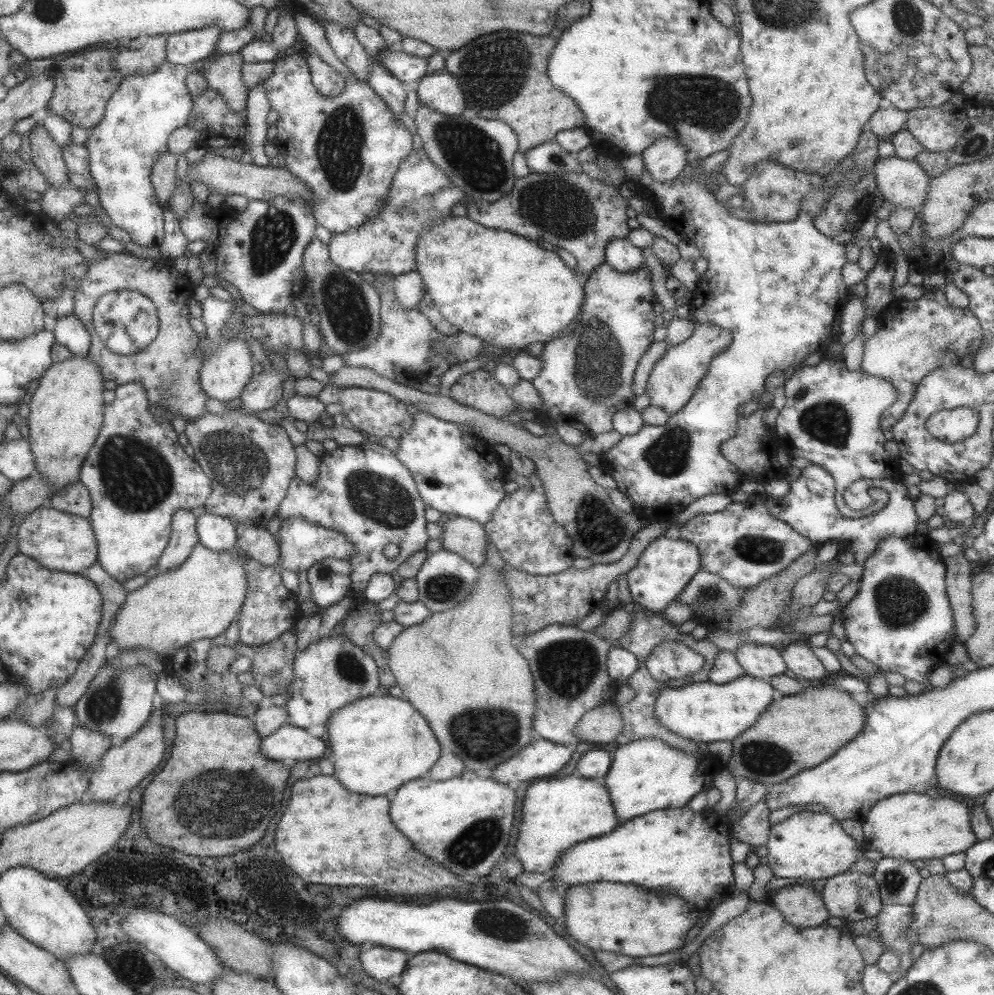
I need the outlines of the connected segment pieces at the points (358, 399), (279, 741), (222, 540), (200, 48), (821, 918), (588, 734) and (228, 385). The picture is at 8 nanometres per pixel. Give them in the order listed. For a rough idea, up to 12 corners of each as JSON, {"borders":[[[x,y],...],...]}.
{"borders":[[[322,368],[316,398],[336,402],[353,428],[380,442],[411,429],[406,403],[386,392],[333,386]],[[285,724],[261,737],[261,755],[290,767],[317,760],[325,742]],[[206,512],[195,530],[215,552],[237,549],[234,522]],[[213,25],[166,37],[166,61],[185,66],[215,50]],[[805,884],[781,887],[771,898],[787,923],[811,928],[829,911]],[[614,702],[587,710],[573,728],[579,742],[611,742],[621,732]],[[229,339],[202,360],[209,398],[240,396],[253,376],[247,343]]]}

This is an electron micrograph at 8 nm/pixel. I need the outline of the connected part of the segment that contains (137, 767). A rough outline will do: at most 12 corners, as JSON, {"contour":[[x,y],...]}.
{"contour":[[163,703],[112,744],[84,801],[111,801],[162,762]]}

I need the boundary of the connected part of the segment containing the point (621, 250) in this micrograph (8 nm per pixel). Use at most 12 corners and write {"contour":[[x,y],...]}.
{"contour":[[611,240],[604,259],[617,272],[644,266],[641,249]]}

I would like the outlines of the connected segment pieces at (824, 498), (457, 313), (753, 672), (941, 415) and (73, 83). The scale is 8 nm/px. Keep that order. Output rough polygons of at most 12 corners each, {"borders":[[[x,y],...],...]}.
{"borders":[[[809,463],[769,514],[858,565],[887,536],[916,533],[914,499],[886,479],[887,504],[859,518],[834,503],[833,477]],[[435,220],[415,271],[497,354],[563,334],[583,284],[557,252]],[[742,643],[733,655],[744,674],[768,680],[786,669],[771,645]],[[961,406],[931,414],[925,428],[943,442],[967,441],[977,411]],[[117,48],[68,54],[54,65],[46,110],[88,131],[122,78]]]}

